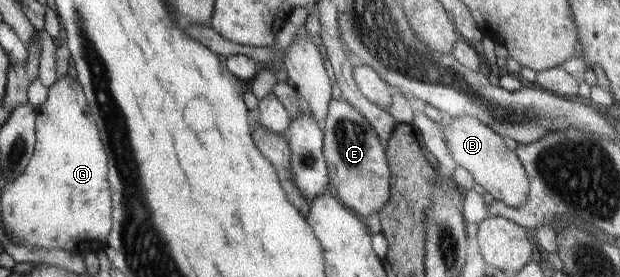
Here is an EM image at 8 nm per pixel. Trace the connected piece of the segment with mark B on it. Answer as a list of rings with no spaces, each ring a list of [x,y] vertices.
[[[445,116],[441,125],[443,125],[443,140],[457,166],[467,170],[476,183],[484,187],[487,193],[491,193],[495,200],[503,201],[514,208],[527,203],[530,192],[529,178],[518,156],[507,147],[503,137],[472,116],[461,118]]]

